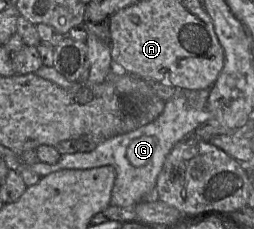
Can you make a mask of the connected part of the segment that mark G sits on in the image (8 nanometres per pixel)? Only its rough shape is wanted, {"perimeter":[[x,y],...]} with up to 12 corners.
{"perimeter":[[210,89],[176,90],[155,121],[55,164],[41,177],[113,166],[110,203],[155,189],[172,148],[210,119]]}

